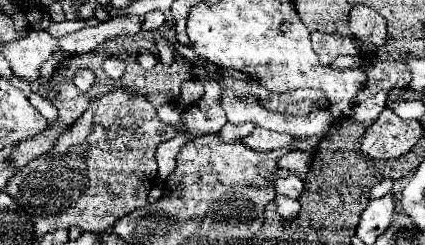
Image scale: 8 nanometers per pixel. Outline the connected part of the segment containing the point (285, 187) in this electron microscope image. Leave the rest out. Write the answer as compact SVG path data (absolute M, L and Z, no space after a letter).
M288 175L286 179L276 181L276 193L290 199L298 199L302 195L302 189L304 189L304 183L296 175Z

